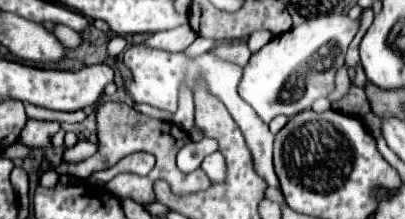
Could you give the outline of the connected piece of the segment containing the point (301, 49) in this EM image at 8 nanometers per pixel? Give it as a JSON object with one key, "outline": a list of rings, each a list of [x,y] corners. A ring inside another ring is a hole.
{"outline":[[[325,16],[325,18],[307,20],[301,26],[295,26],[289,32],[275,36],[259,52],[251,54],[249,62],[243,68],[243,78],[241,78],[238,90],[245,91],[245,102],[267,124],[277,114],[295,116],[301,110],[311,108],[311,104],[317,98],[327,96],[333,90],[335,72],[343,66],[347,46],[351,44],[357,30],[359,30],[359,20],[351,20],[349,16]],[[313,64],[325,64],[325,70],[321,72],[313,70]],[[291,78],[303,78],[305,92],[299,100],[283,102],[281,90]]]}

